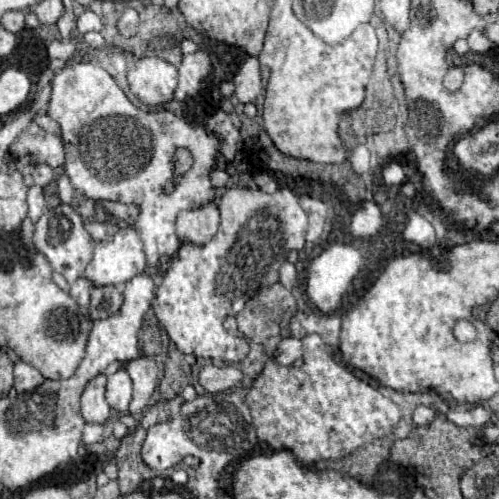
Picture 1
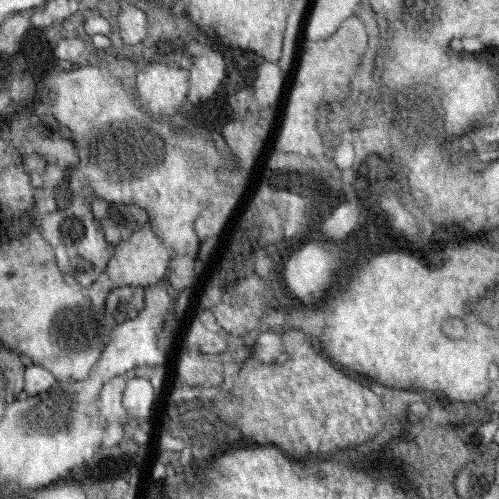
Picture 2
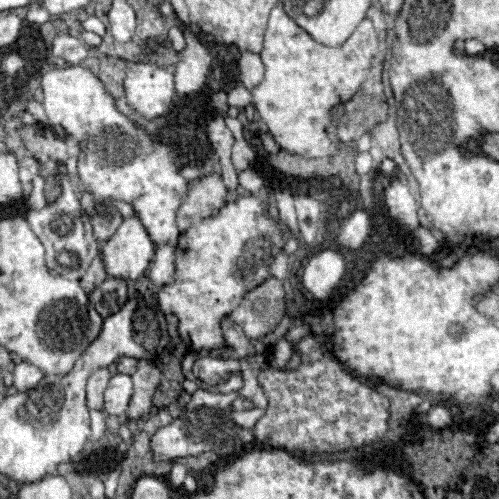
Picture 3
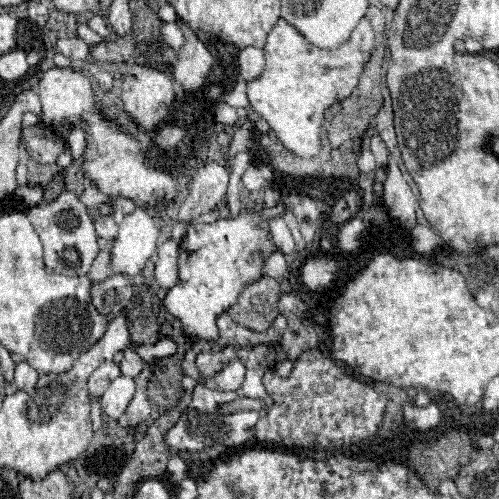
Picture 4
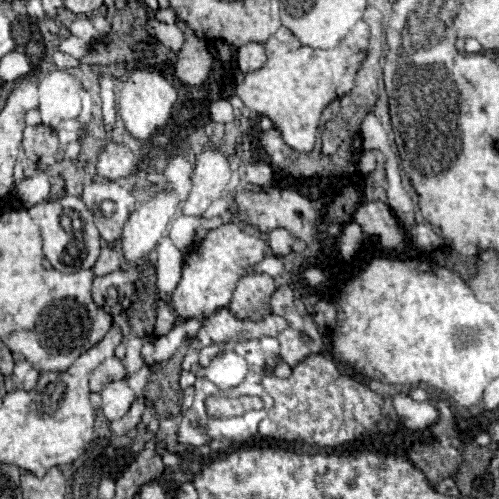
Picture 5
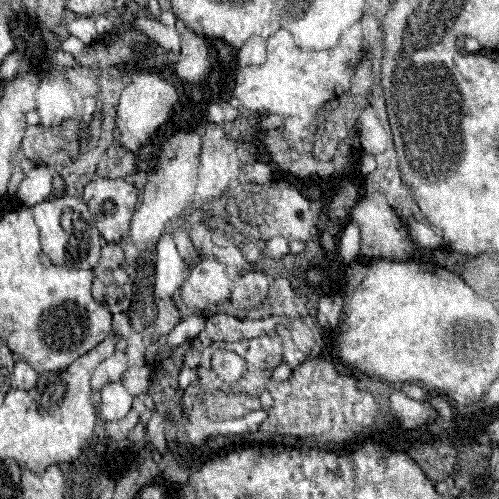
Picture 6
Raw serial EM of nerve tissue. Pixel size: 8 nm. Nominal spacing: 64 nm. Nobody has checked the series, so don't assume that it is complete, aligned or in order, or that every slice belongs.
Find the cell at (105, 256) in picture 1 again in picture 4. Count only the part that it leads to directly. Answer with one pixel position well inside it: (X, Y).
(136, 242)

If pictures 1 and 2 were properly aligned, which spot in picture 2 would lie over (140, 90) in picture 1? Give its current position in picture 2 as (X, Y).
(150, 93)

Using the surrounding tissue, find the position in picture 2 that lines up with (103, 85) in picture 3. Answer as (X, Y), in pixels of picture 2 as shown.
(112, 88)

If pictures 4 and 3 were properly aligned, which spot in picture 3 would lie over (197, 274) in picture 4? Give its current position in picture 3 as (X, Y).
(197, 274)

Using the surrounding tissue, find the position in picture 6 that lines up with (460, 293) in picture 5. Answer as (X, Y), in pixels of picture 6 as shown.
(460, 293)

